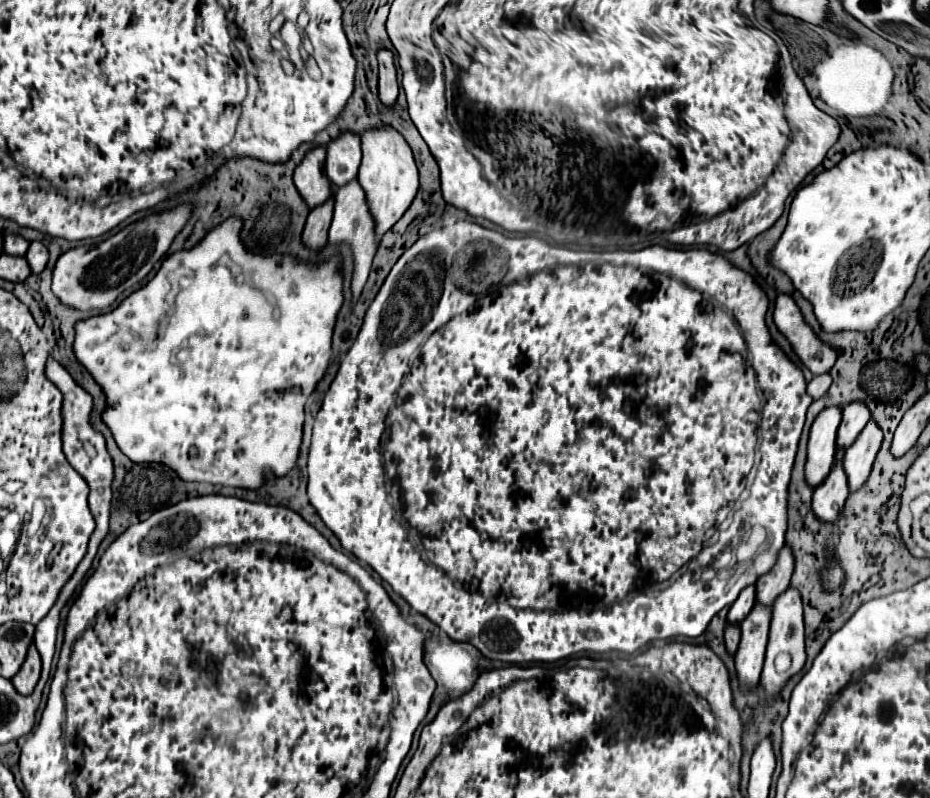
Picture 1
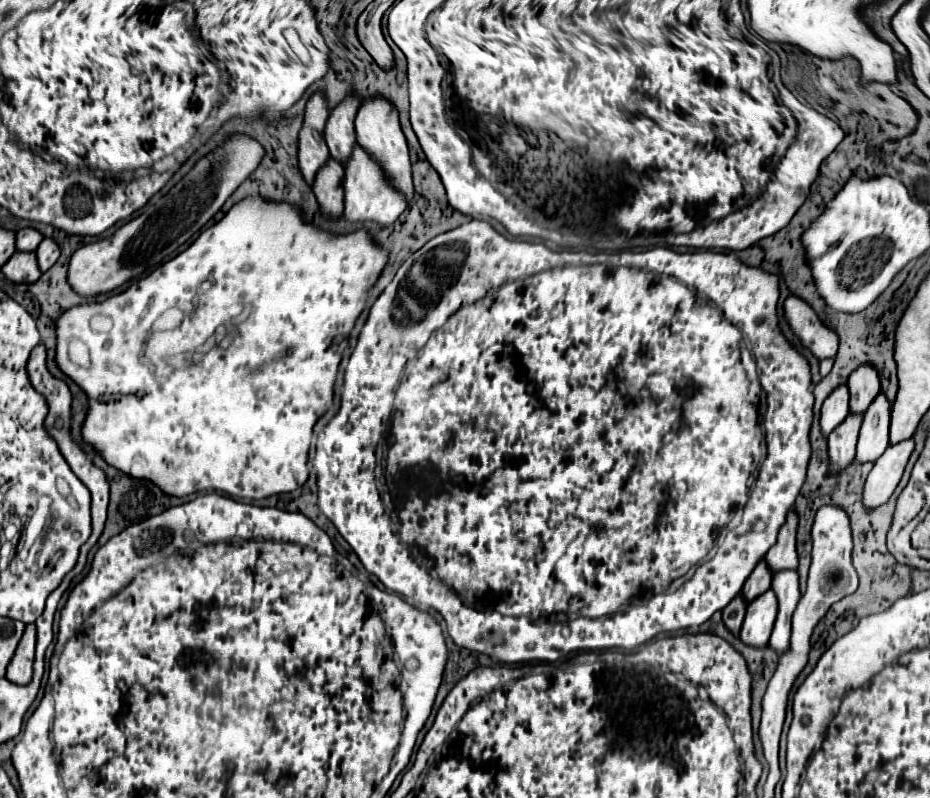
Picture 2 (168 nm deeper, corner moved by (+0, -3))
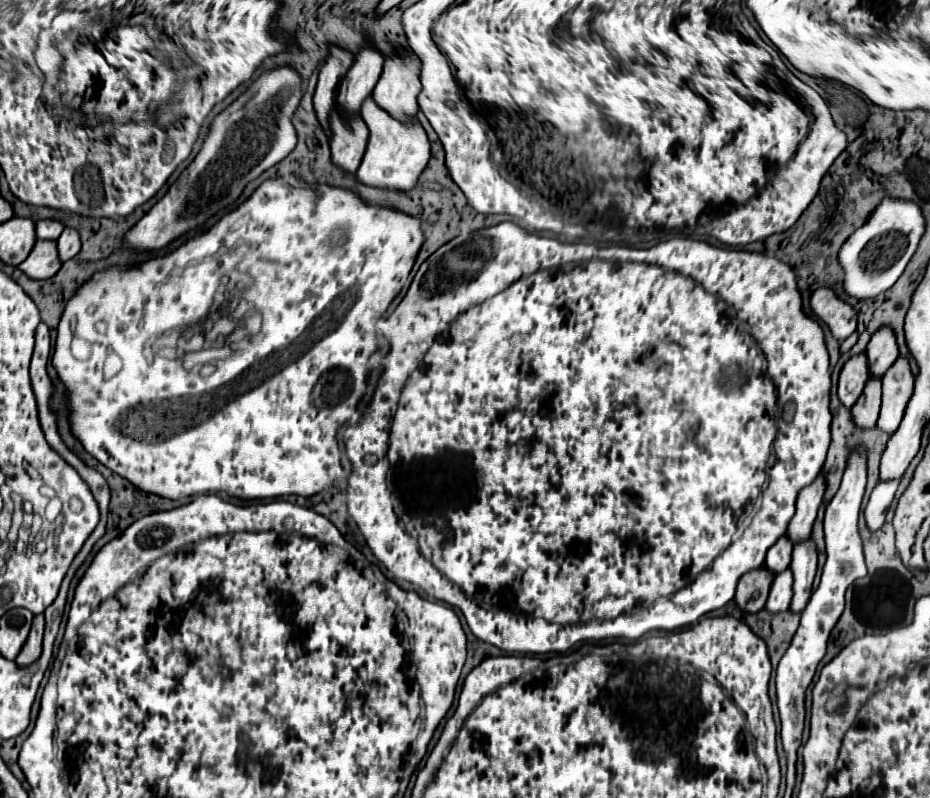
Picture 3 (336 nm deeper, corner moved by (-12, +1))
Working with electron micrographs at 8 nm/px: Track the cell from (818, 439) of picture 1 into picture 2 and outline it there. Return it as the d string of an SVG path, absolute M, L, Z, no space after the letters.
M842 384L838 388L832 390L832 394L824 400L822 404L822 416L820 416L820 426L822 426L822 432L828 436L850 412L848 408L848 386Z

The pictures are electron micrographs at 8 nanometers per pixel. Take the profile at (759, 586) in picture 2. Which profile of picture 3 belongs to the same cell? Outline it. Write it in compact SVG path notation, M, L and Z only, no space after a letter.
M782 536L782 540L778 540L778 544L774 544L774 548L770 548L770 552L766 554L766 570L770 570L772 574L776 572L784 572L790 564L790 554L792 554L792 544L786 536Z

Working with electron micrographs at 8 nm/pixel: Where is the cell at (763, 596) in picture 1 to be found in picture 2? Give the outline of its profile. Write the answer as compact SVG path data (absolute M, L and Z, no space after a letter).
M794 508L788 510L786 522L778 532L778 542L770 552L764 556L772 572L784 568L798 568L798 554L796 554L796 528L798 528L798 514Z

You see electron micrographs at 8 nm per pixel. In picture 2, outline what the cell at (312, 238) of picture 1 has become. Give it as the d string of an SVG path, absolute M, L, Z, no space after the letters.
M330 158L326 166L316 172L314 178L314 194L328 216L340 216L344 212L344 190L342 190L344 164Z

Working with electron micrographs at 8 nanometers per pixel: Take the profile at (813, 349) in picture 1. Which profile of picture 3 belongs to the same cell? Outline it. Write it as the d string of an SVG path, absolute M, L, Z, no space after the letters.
M818 288L810 296L812 312L828 324L832 336L842 342L856 332L856 312L850 304L838 300L830 288Z

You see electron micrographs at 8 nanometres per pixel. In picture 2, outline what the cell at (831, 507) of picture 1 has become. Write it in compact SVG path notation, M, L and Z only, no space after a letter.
M850 414L842 424L838 424L838 428L834 428L834 432L830 432L828 454L832 470L842 470L852 464L856 454L860 424L862 424L862 414Z

